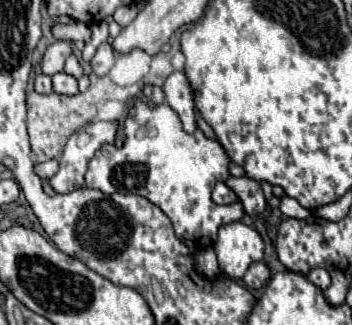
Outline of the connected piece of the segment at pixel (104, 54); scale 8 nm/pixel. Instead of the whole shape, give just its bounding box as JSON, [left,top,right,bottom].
[91,43,115,77]

